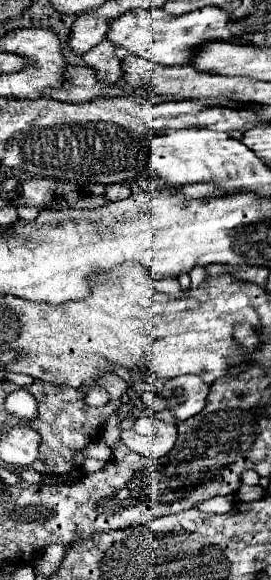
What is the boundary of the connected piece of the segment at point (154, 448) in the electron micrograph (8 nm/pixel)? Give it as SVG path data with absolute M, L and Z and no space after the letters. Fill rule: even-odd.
M155 419L155 433L151 437L147 435L139 435L133 429L127 429L121 433L121 441L135 453L147 457L147 459L159 459L163 455L167 455L173 445L175 445L175 437L177 437L177 423L165 423Z

